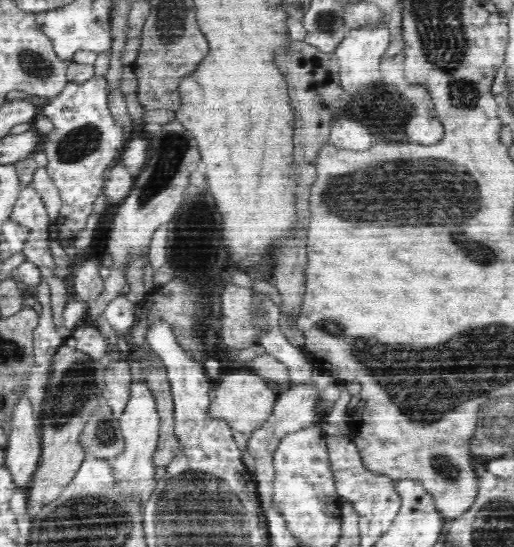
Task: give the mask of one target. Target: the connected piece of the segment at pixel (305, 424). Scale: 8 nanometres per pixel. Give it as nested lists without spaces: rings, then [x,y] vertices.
[[[313,379],[306,384],[292,384],[288,392],[280,394],[273,406],[273,412],[267,422],[249,435],[247,450],[255,463],[255,478],[257,482],[258,500],[265,511],[271,507],[273,480],[275,479],[275,468],[273,465],[274,452],[278,448],[278,442],[290,434],[302,429],[316,427],[323,420],[316,412],[316,403],[321,399],[321,391],[317,388]]]

